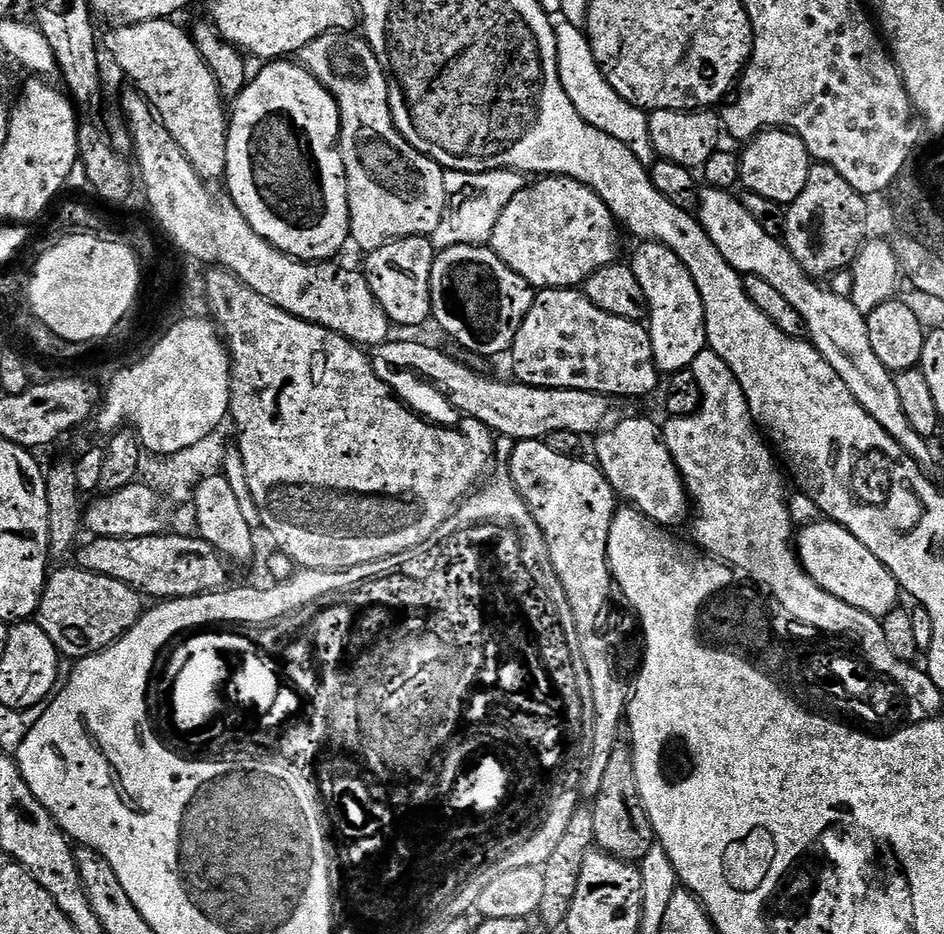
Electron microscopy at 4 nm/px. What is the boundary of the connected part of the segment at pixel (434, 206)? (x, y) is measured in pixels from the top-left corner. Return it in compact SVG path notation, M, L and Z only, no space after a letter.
M327 32L322 34L314 42L310 42L298 53L299 64L307 70L314 78L318 78L318 82L322 82L322 86L326 86L326 90L330 90L330 94L338 102L340 110L340 153L342 154L342 162L346 166L346 186L348 187L348 209L350 210L350 240L354 245L357 244L364 254L378 250L382 246L386 246L395 240L410 238L411 236L431 237L434 230L438 230L438 222L442 222L445 210L448 209L448 195L446 194L446 182L444 181L445 169L442 168L436 160L421 152L411 139L407 140L402 133L396 129L396 120L392 117L392 96L388 93L388 84L390 86L390 76L386 71L385 61L381 60L377 55L377 49L367 44L362 37L356 36L352 32Z

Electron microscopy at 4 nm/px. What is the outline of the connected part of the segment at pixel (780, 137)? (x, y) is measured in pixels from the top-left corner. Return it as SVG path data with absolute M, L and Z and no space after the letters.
M774 128L770 132L762 132L747 145L740 157L740 184L754 194L762 194L762 198L770 198L770 202L789 205L796 201L806 190L806 180L810 178L813 166L812 155L806 150L802 138L783 128Z

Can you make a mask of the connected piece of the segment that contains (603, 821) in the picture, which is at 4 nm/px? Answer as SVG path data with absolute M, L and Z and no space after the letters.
M620 735L614 742L614 751L610 754L610 763L602 773L602 786L596 799L591 801L592 836L596 839L595 847L608 852L619 860L639 862L646 854L654 851L654 833L652 824L644 809L642 798L638 794L638 778L634 774L632 742L627 735Z

